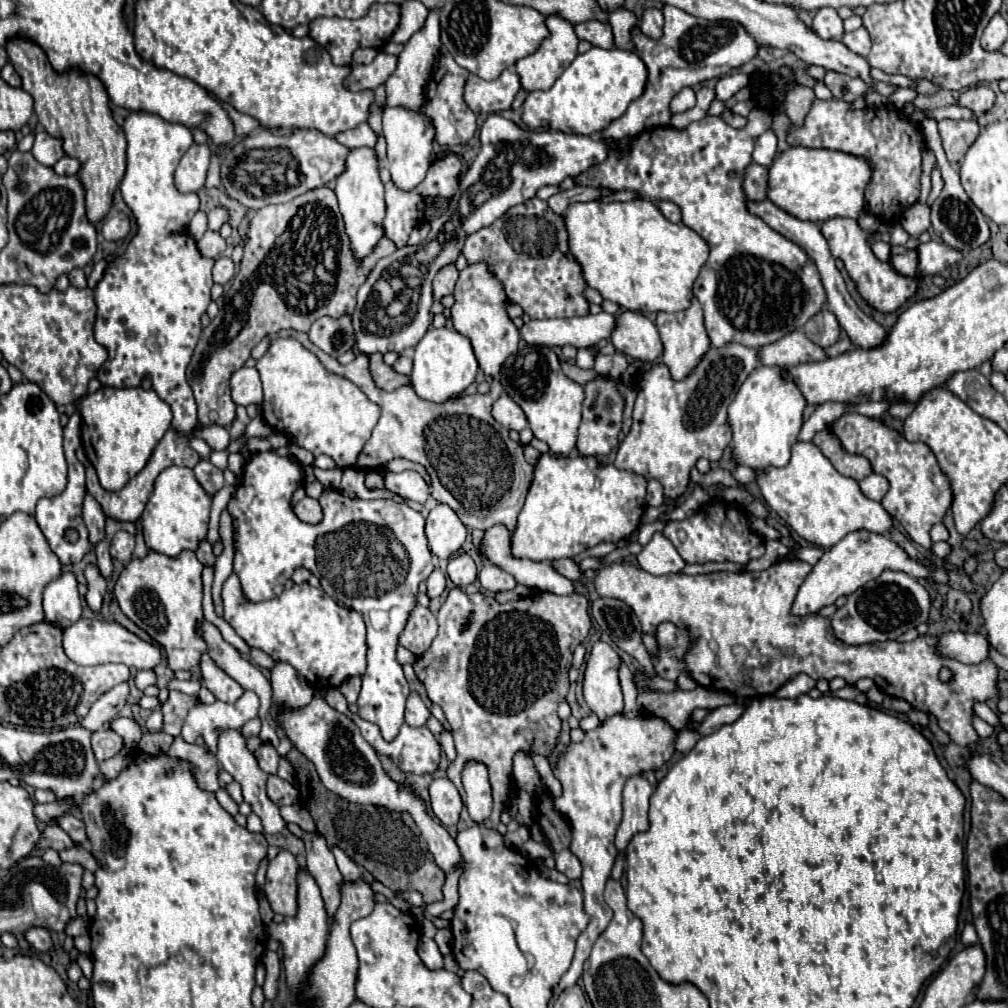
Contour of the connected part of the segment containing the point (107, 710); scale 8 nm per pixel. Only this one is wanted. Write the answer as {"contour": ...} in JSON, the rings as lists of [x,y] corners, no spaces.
{"contour":[[[126,682],[114,686],[110,692],[106,692],[104,696],[100,696],[94,702],[90,712],[80,720],[80,726],[86,728],[88,732],[100,730],[106,722],[114,720],[120,714],[120,710],[124,708],[124,704],[128,700],[128,694],[130,694],[130,690],[128,690]]]}

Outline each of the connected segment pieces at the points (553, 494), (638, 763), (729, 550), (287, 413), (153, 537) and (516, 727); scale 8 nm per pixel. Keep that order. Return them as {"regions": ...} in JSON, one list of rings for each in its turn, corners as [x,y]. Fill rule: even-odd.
{"regions":[[[[542,454],[534,468],[534,480],[526,496],[526,504],[512,532],[510,554],[534,562],[572,558],[600,542],[618,542],[630,536],[646,510],[646,478],[628,470],[618,470],[612,464],[600,464],[594,456],[554,456]]],[[[622,714],[612,716],[602,722],[598,730],[586,732],[586,738],[580,744],[570,742],[566,752],[558,758],[554,768],[554,776],[562,784],[562,796],[554,800],[554,808],[570,818],[572,822],[572,842],[568,850],[582,862],[582,892],[584,892],[584,912],[590,916],[586,930],[578,936],[576,954],[570,970],[562,976],[560,988],[574,986],[582,976],[582,964],[590,956],[592,944],[606,930],[612,920],[612,908],[604,902],[604,886],[610,878],[610,870],[614,858],[618,854],[614,846],[614,834],[618,828],[618,820],[622,820],[622,788],[628,776],[656,770],[674,754],[674,738],[676,732],[656,716],[642,718],[624,718]]],[[[712,502],[682,522],[670,522],[662,534],[688,564],[734,562],[746,566],[752,558],[760,558],[764,554],[764,540],[752,532],[744,512],[728,502]]],[[[274,338],[268,352],[256,362],[264,386],[262,416],[266,424],[284,434],[292,444],[310,450],[314,456],[326,454],[340,468],[354,468],[372,428],[380,418],[380,408],[350,380],[328,372],[322,362],[294,338]]],[[[184,466],[166,468],[158,476],[154,492],[142,514],[146,546],[166,556],[178,556],[182,550],[196,550],[198,542],[208,532],[210,504],[212,498],[206,496],[206,492],[202,492],[202,486],[198,484],[198,480],[194,480],[194,472],[190,468]]],[[[452,588],[436,614],[438,636],[434,638],[432,646],[412,662],[418,680],[422,680],[426,686],[428,698],[444,710],[450,732],[454,734],[456,760],[448,766],[448,778],[454,782],[458,792],[464,794],[460,772],[466,760],[482,760],[490,768],[494,810],[490,818],[482,822],[486,828],[496,828],[500,824],[500,814],[504,812],[504,804],[512,792],[514,754],[534,752],[548,758],[558,742],[562,720],[558,718],[556,710],[568,694],[568,670],[574,648],[586,640],[592,626],[588,608],[590,604],[582,594],[558,596],[550,592],[536,592],[534,598],[526,596],[502,606],[492,596],[480,592],[466,594],[460,588]],[[466,616],[474,616],[474,624],[470,624],[470,628],[462,628],[462,624],[466,624]]]]}

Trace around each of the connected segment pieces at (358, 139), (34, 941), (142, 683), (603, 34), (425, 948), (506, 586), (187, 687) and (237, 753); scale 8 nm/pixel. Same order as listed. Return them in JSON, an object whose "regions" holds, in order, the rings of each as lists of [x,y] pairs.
{"regions":[[[[362,122],[356,128],[338,132],[334,136],[334,140],[338,140],[340,144],[344,144],[348,148],[358,148],[358,146],[370,146],[372,148],[376,144],[376,134],[374,134],[374,130],[366,122]]],[[[30,928],[26,932],[26,940],[38,950],[38,952],[48,952],[52,948],[52,938],[46,928]]],[[[142,670],[142,672],[136,672],[136,686],[140,688],[140,690],[144,690],[146,686],[150,686],[150,684],[156,684],[156,674],[154,674],[154,670]]],[[[590,20],[590,22],[576,24],[576,36],[578,36],[578,40],[590,42],[592,46],[614,48],[610,26],[608,26],[608,24],[602,24],[602,22],[598,22],[598,20]]],[[[422,938],[420,946],[418,946],[418,956],[422,958],[422,962],[430,968],[430,970],[436,970],[436,968],[442,968],[444,966],[444,958],[442,958],[442,952],[438,950],[436,942],[434,940],[426,940]]],[[[486,562],[484,568],[478,574],[478,580],[482,584],[482,588],[490,590],[490,592],[502,592],[502,590],[512,590],[516,586],[514,576],[510,576],[508,572],[504,572],[502,568]]],[[[174,679],[170,682],[166,690],[168,690],[168,693],[170,690],[178,690],[188,695],[197,695],[202,685],[203,683],[201,679],[196,682],[191,680],[181,681]]],[[[230,728],[230,730],[220,730],[220,732],[218,732],[216,758],[218,758],[218,762],[222,764],[222,768],[224,768],[226,772],[230,772],[236,782],[240,782],[244,800],[252,806],[252,812],[258,814],[258,818],[262,820],[264,832],[266,832],[266,834],[278,834],[278,832],[286,826],[286,822],[282,820],[278,806],[266,796],[266,778],[268,778],[268,774],[258,766],[254,754],[248,750],[246,740],[244,740],[244,736],[240,734],[240,730],[232,730],[232,728]]]]}

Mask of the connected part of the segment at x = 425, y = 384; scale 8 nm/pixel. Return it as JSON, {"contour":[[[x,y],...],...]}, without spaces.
{"contour":[[[430,328],[414,350],[414,370],[412,370],[412,388],[424,400],[446,402],[454,394],[460,394],[468,388],[478,372],[478,362],[472,350],[472,344],[466,336],[450,328]]]}

